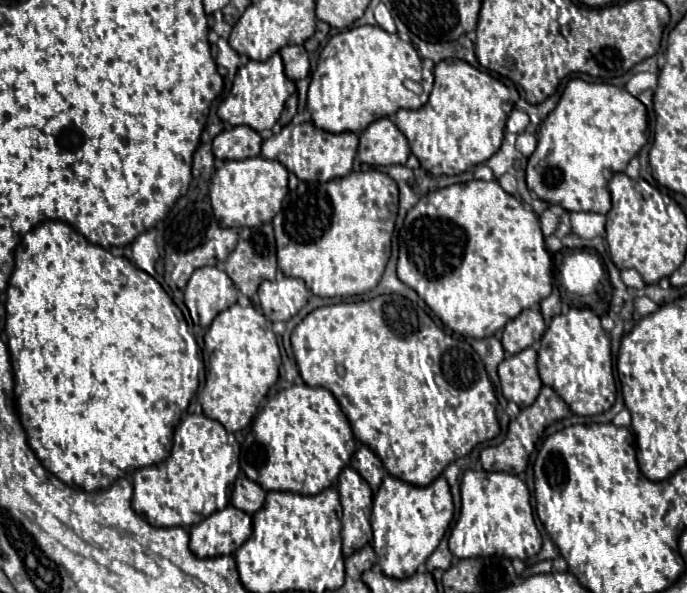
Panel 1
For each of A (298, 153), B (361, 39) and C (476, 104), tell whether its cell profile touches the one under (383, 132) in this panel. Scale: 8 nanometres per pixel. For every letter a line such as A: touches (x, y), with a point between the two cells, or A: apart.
A: touches (357, 146)
B: touches (375, 120)
C: touches (403, 134)

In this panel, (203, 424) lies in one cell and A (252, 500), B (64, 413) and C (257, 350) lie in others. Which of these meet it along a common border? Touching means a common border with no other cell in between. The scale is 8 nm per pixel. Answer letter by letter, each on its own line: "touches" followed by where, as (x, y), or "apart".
A: touches (233, 486)
B: touches (170, 449)
C: touches (217, 421)

